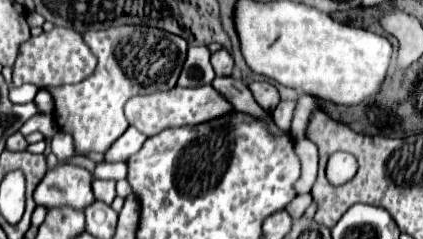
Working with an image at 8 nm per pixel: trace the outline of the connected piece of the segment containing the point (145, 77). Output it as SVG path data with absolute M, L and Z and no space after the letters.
M145 25L87 31L83 37L99 59L95 73L77 85L53 87L49 93L55 99L55 123L75 139L75 149L79 153L105 153L129 127L123 115L127 99L175 87L187 57L187 41L179 35L163 33L163 29L151 29Z

